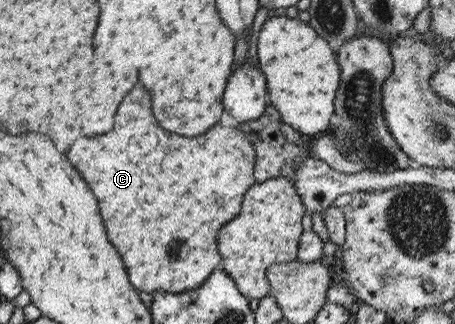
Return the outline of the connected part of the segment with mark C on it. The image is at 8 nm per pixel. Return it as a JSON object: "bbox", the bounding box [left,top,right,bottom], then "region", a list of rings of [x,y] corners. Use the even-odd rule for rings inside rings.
{"bbox":[65,86,255,293],"region":[[[133,86],[133,90],[119,104],[117,114],[113,118],[113,130],[109,134],[105,134],[105,136],[93,136],[93,138],[77,138],[71,144],[71,148],[67,150],[65,156],[67,156],[69,164],[87,182],[89,190],[93,192],[93,196],[97,200],[97,206],[99,206],[99,216],[101,216],[103,228],[107,230],[105,236],[113,244],[113,248],[117,250],[117,254],[121,256],[121,262],[125,266],[125,272],[131,286],[136,291],[141,290],[141,292],[147,293],[153,293],[155,290],[180,293],[201,286],[201,283],[211,274],[211,271],[218,268],[220,264],[220,257],[216,250],[217,230],[225,222],[229,222],[231,218],[235,218],[239,214],[239,206],[241,206],[243,195],[254,184],[254,177],[252,176],[255,160],[254,150],[249,138],[243,134],[243,131],[237,125],[232,128],[224,128],[215,124],[213,128],[209,128],[209,132],[205,132],[205,134],[201,134],[197,138],[183,138],[183,136],[165,132],[165,130],[157,128],[157,124],[155,124],[155,120],[151,116],[151,110],[149,110],[149,98],[147,98],[145,92],[141,92],[139,86]]]}

